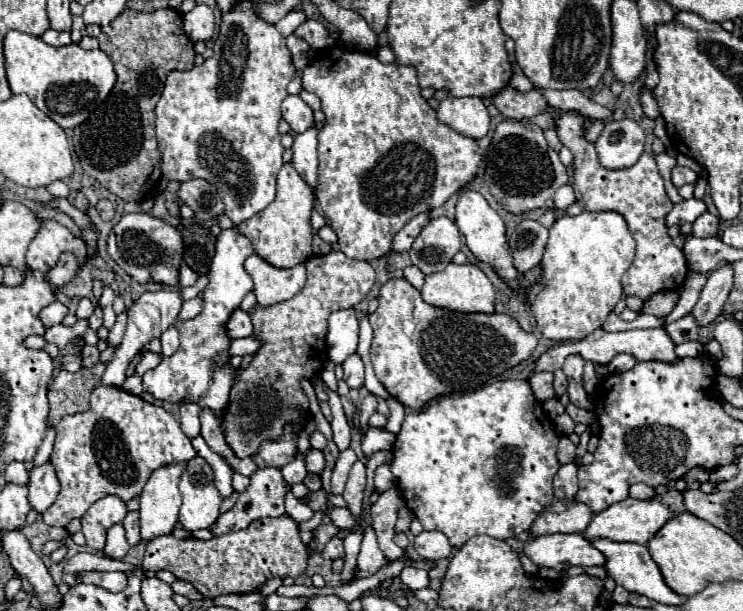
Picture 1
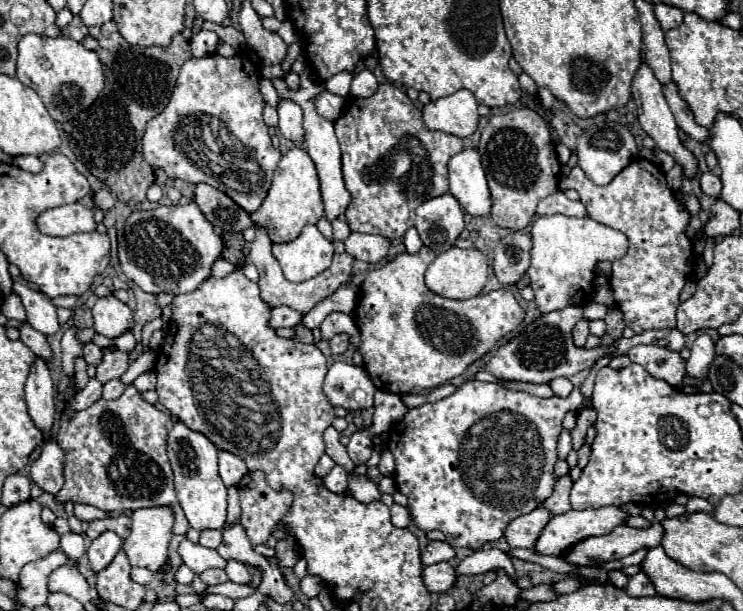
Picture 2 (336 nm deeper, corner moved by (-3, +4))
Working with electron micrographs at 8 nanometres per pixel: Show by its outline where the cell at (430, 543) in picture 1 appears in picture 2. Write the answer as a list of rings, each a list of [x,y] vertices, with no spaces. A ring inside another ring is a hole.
[[[430,542],[426,546],[426,550],[422,552],[422,564],[430,566],[430,564],[438,564],[438,562],[446,562],[454,558],[454,548],[448,542]]]

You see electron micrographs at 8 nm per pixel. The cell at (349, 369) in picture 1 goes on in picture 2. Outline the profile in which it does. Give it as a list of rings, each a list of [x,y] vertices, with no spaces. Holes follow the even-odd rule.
[[[334,362],[324,380],[324,392],[332,406],[364,410],[374,404],[374,384],[362,366]]]

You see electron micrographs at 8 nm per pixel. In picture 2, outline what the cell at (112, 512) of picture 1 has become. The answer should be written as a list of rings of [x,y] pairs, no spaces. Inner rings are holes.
[[[104,532],[102,536],[98,536],[88,548],[92,570],[100,572],[104,566],[108,566],[120,548],[122,548],[122,540],[114,532]]]

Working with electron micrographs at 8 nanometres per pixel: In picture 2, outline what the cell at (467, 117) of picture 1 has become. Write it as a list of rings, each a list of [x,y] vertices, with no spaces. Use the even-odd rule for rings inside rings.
[[[458,90],[452,96],[432,100],[422,110],[428,130],[440,130],[454,136],[470,136],[478,128],[478,102],[470,90]]]

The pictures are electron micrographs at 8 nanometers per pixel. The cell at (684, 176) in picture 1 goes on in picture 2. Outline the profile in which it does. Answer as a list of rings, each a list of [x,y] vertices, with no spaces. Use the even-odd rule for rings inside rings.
[[[704,172],[700,176],[700,188],[704,194],[708,196],[718,196],[720,194],[720,188],[722,188],[722,182],[718,176],[714,176],[712,172]]]

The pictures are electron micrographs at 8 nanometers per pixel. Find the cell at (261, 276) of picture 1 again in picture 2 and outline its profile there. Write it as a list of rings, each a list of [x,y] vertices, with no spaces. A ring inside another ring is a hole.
[[[306,226],[294,242],[274,244],[272,254],[280,262],[286,280],[304,282],[330,268],[334,248],[316,226]]]

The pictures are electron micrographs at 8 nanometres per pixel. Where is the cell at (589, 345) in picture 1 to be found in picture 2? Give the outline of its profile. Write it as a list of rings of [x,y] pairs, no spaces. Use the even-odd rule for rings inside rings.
[[[640,344],[634,346],[628,356],[632,362],[644,366],[654,378],[666,380],[674,388],[682,388],[682,382],[686,378],[686,360],[678,352],[658,344]]]

